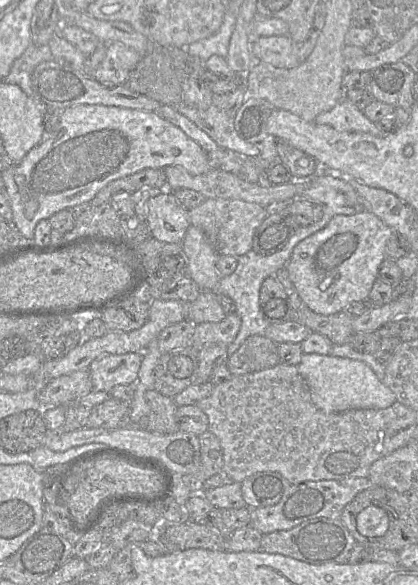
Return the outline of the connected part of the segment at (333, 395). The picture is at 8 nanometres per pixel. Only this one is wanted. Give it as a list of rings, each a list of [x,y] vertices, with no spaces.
[[[303,354],[297,369],[309,387],[312,402],[323,413],[385,409],[396,402],[395,394],[362,361],[331,355]]]

